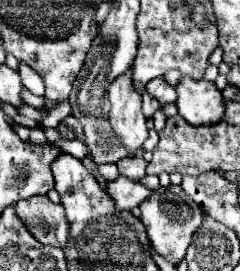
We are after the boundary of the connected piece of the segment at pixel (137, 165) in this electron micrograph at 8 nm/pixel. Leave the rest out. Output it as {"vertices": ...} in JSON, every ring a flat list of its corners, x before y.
{"vertices":[[136,155,136,157,132,157,132,159,120,159,118,163,118,171,120,171,120,175,122,177,128,177,130,181,140,181,144,175,146,175,146,161,144,161,144,157,142,155]]}

